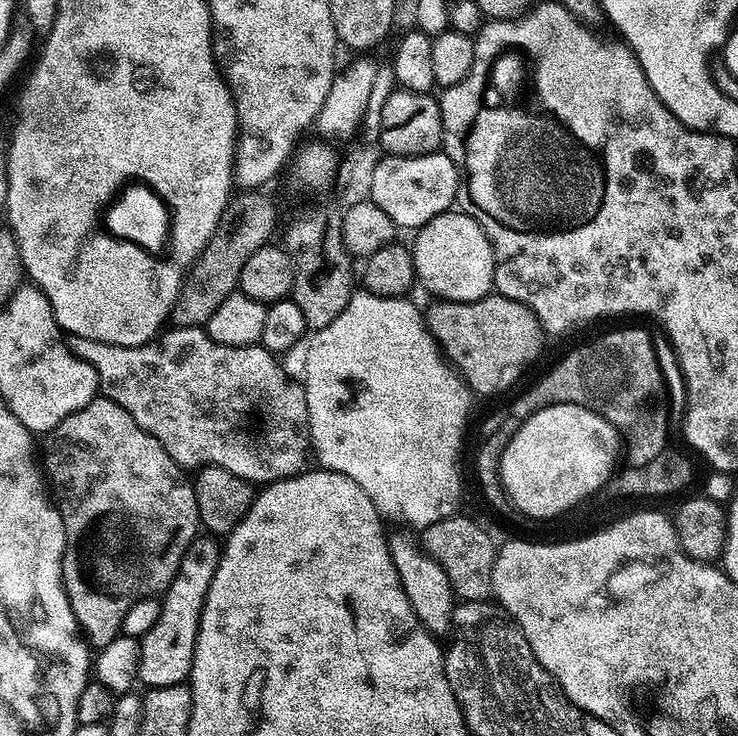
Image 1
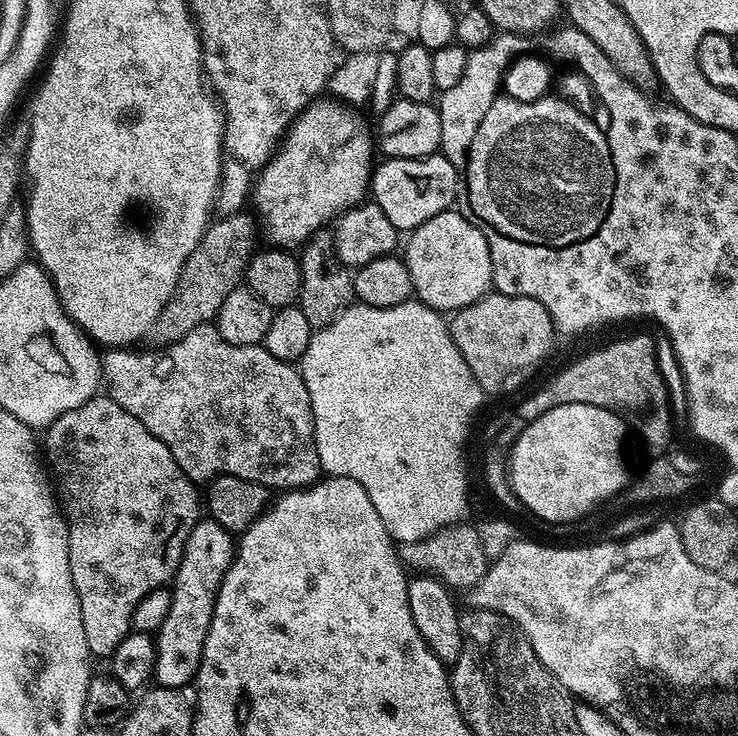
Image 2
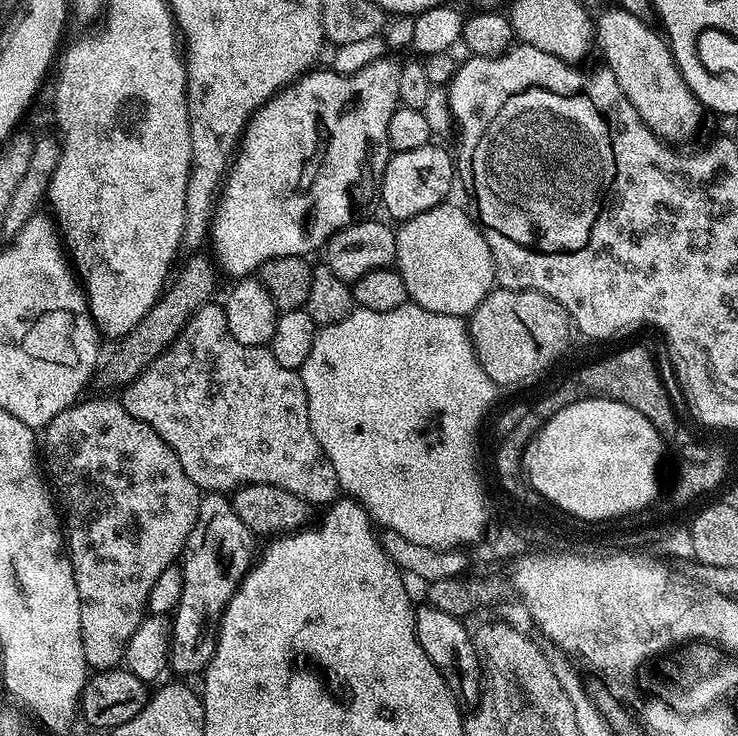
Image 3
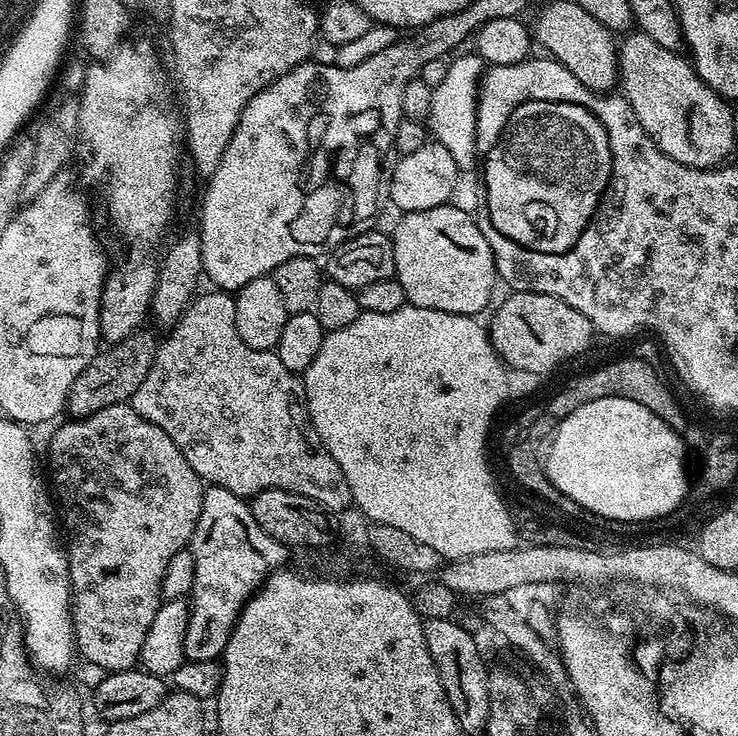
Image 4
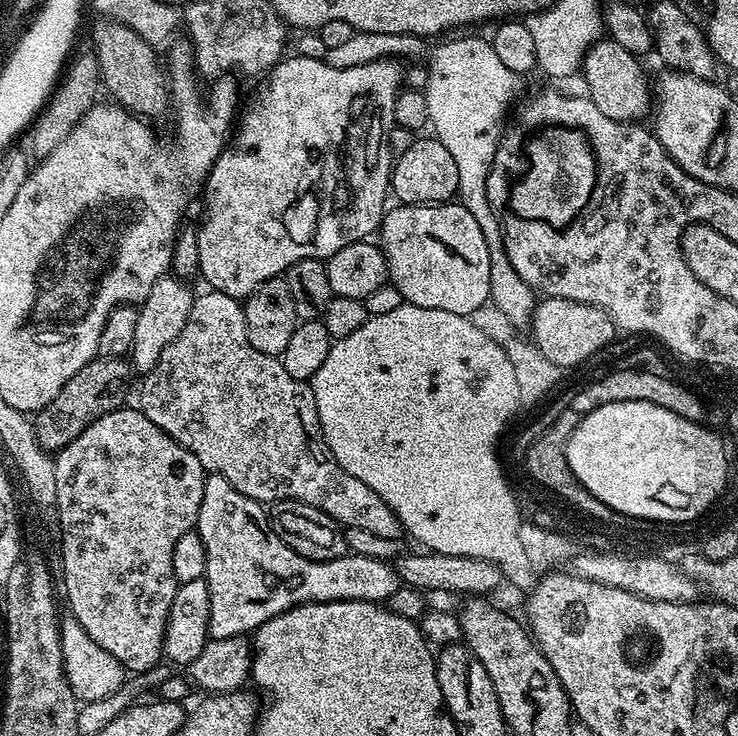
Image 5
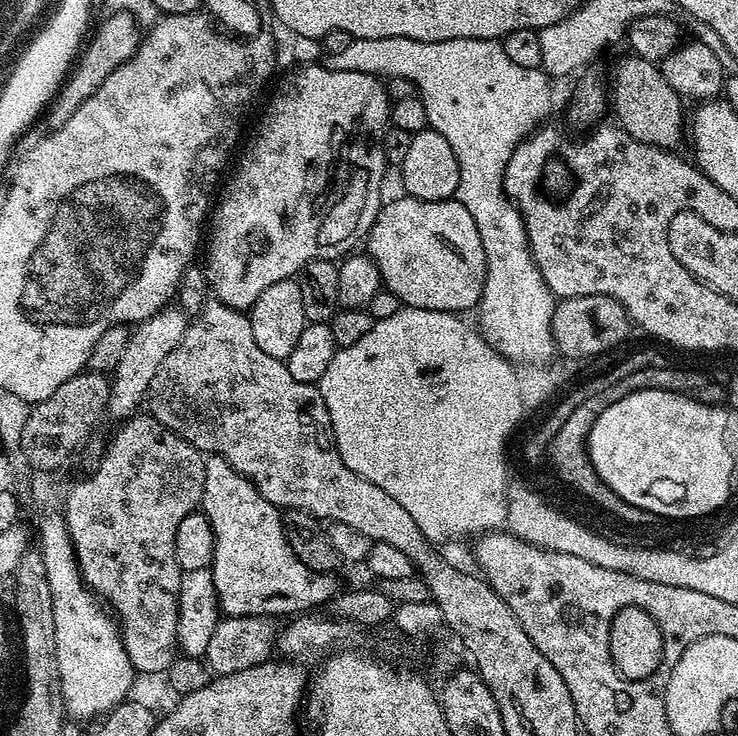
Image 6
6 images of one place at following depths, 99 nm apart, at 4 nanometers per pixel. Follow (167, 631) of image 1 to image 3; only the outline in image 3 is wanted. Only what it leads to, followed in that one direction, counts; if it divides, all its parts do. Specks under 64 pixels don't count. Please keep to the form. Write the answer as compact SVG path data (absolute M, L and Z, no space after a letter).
M208 494L200 501L194 530L190 530L182 553L184 585L182 598L171 617L172 655L170 668L184 676L203 673L216 649L216 633L230 598L254 563L252 531L232 509L224 494Z

